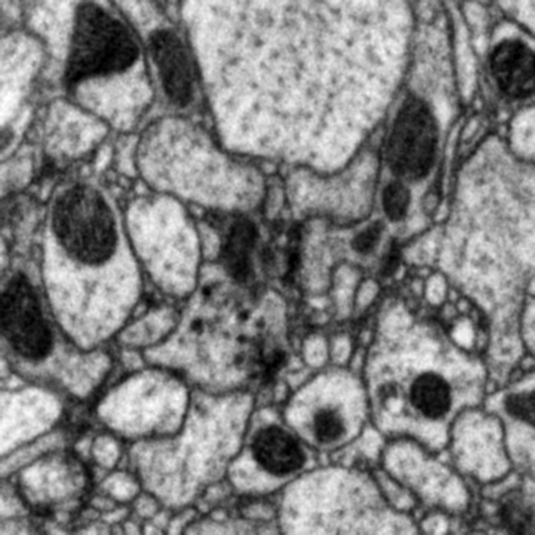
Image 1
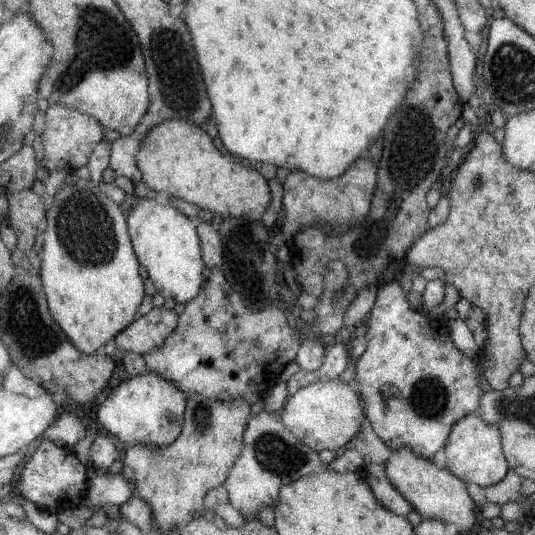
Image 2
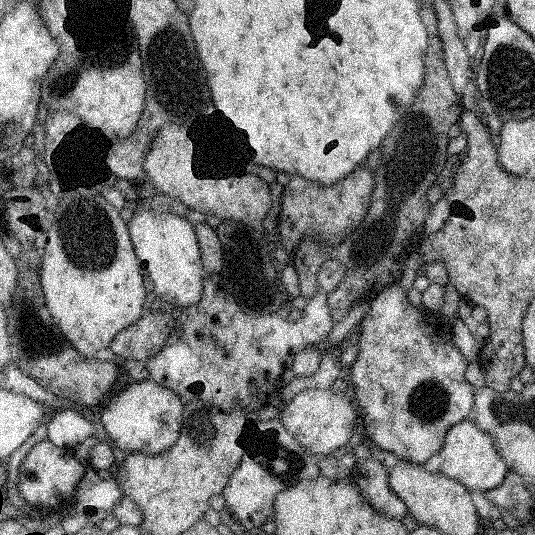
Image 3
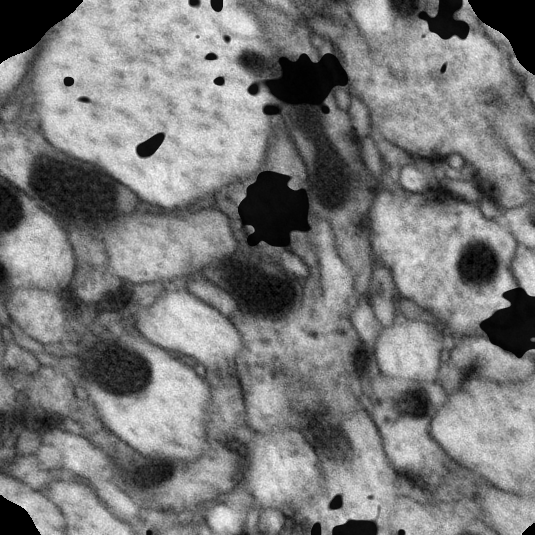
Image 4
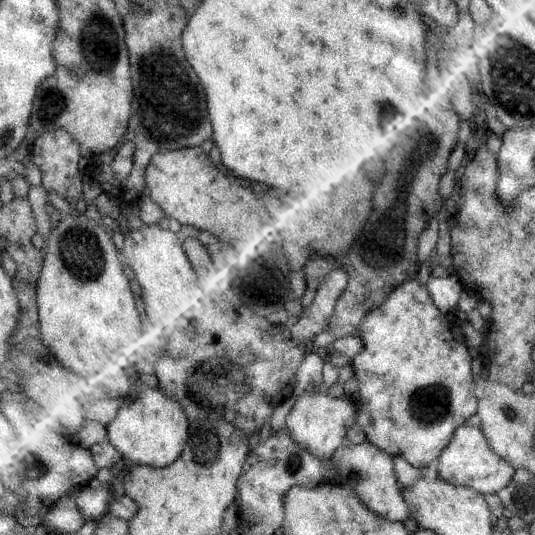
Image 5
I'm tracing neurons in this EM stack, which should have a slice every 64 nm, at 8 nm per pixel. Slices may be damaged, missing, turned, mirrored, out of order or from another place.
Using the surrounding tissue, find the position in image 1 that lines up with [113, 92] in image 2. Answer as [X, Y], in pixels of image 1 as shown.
[113, 92]

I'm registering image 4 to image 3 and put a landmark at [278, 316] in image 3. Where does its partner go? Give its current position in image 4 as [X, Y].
[308, 296]

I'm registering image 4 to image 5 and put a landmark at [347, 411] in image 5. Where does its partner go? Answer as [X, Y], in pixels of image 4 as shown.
[422, 331]

